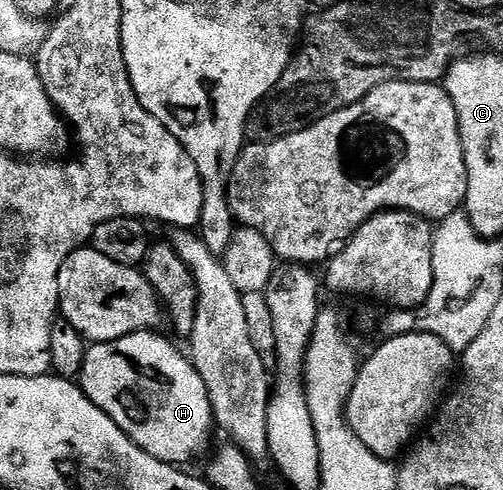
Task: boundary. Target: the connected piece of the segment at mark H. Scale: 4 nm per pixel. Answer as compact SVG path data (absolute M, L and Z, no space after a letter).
M136 331L110 343L93 343L85 352L79 386L94 405L103 409L103 413L107 413L107 417L111 417L111 421L115 421L115 425L139 445L139 449L164 463L185 465L188 459L204 453L209 434L215 431L211 401L207 385L203 385L203 377L199 377L192 362L184 354L181 356L163 336L153 334L157 333Z

